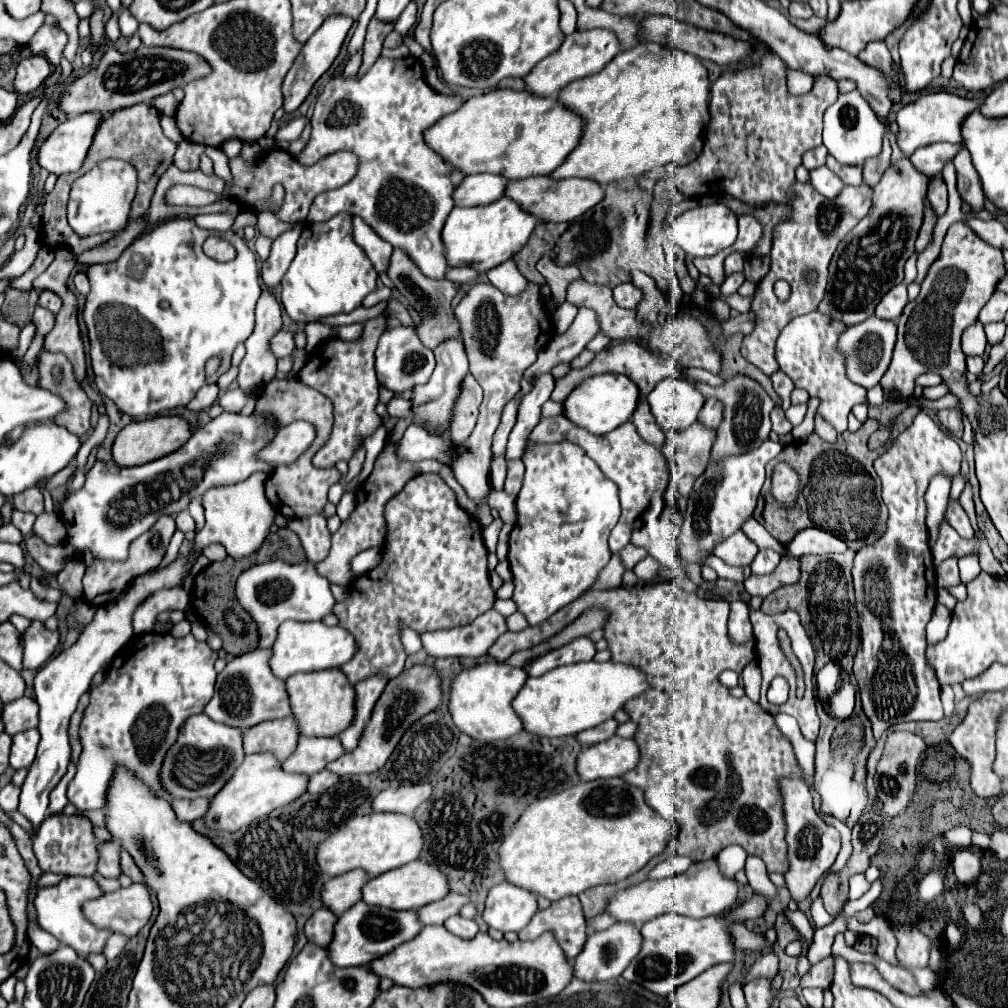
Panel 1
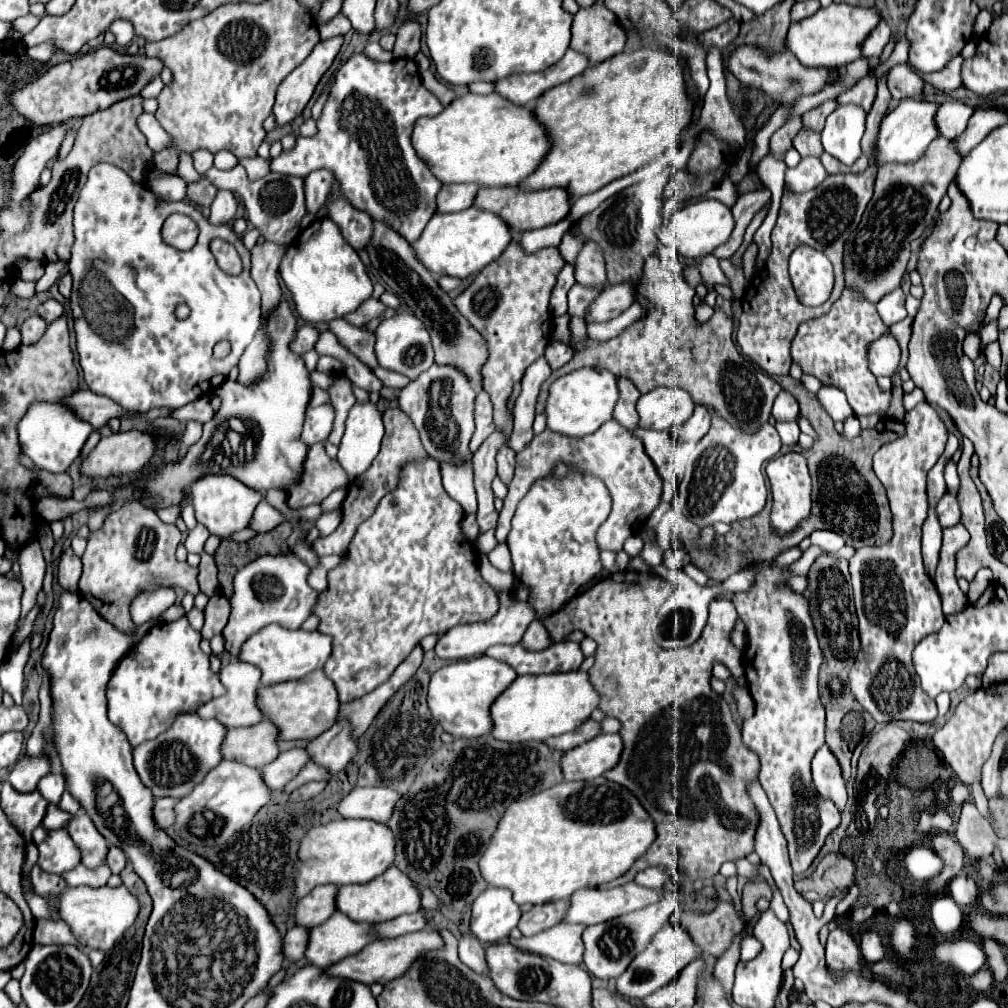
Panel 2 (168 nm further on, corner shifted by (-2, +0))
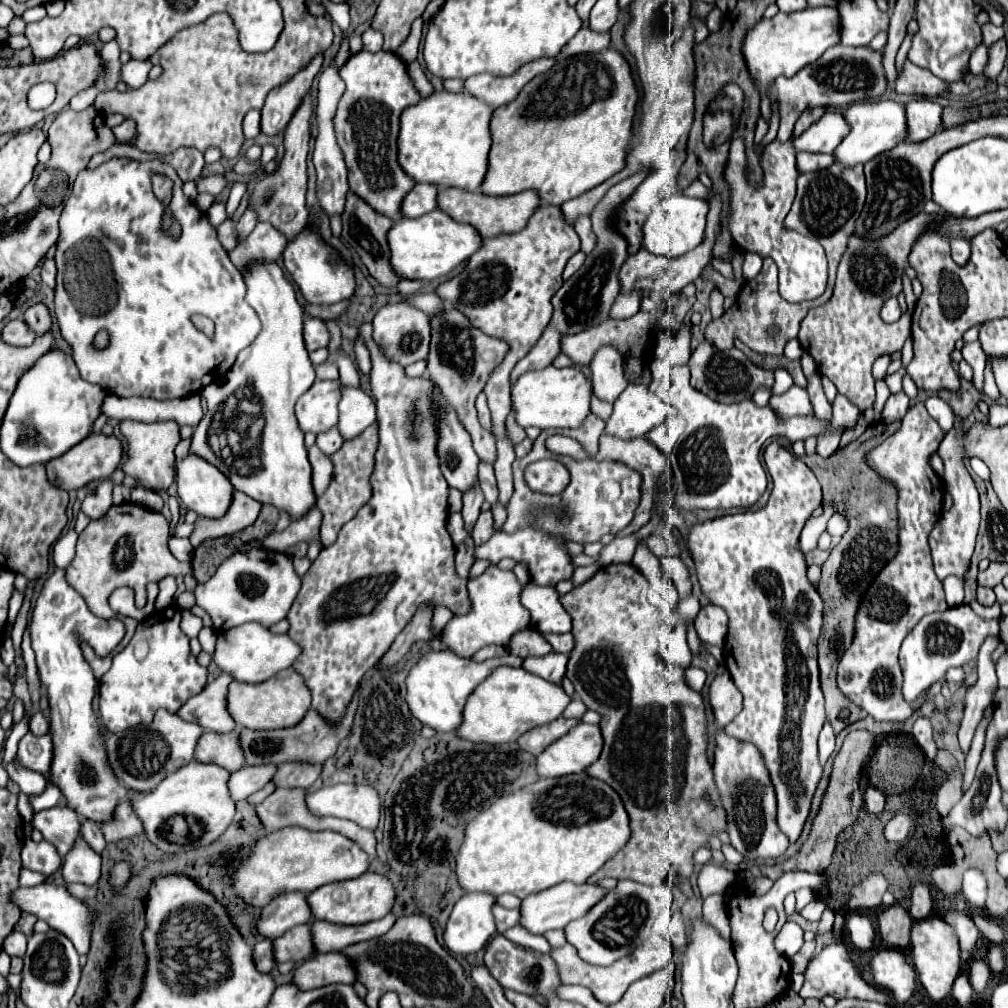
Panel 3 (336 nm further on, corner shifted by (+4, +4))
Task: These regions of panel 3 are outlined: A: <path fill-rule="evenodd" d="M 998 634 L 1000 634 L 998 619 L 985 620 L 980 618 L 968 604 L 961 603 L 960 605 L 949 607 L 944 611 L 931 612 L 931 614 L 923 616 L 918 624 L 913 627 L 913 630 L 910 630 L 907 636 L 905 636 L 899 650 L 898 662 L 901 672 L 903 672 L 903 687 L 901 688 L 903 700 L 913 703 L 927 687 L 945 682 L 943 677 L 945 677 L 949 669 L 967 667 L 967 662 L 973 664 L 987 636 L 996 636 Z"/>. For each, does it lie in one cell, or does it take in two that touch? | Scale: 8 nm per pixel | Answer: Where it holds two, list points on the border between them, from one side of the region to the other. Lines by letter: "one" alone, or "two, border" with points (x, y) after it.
A: one

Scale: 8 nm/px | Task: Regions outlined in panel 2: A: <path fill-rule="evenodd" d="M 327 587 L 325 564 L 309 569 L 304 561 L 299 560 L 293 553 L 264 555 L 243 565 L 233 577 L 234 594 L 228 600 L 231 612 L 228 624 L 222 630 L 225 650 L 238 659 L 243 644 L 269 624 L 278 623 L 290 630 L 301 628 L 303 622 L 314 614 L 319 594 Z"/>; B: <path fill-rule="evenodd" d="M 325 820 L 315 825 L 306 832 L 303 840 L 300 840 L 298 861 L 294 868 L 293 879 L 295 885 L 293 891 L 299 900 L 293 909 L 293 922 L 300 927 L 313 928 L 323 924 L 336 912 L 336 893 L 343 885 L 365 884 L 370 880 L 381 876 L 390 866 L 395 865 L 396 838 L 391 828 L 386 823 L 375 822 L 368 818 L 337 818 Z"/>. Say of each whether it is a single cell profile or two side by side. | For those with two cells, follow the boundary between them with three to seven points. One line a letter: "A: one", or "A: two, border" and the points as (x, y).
A: two, border (310, 569), (307, 581), (319, 593)
B: two, border (340, 886), (332, 883), (318, 885), (299, 899)

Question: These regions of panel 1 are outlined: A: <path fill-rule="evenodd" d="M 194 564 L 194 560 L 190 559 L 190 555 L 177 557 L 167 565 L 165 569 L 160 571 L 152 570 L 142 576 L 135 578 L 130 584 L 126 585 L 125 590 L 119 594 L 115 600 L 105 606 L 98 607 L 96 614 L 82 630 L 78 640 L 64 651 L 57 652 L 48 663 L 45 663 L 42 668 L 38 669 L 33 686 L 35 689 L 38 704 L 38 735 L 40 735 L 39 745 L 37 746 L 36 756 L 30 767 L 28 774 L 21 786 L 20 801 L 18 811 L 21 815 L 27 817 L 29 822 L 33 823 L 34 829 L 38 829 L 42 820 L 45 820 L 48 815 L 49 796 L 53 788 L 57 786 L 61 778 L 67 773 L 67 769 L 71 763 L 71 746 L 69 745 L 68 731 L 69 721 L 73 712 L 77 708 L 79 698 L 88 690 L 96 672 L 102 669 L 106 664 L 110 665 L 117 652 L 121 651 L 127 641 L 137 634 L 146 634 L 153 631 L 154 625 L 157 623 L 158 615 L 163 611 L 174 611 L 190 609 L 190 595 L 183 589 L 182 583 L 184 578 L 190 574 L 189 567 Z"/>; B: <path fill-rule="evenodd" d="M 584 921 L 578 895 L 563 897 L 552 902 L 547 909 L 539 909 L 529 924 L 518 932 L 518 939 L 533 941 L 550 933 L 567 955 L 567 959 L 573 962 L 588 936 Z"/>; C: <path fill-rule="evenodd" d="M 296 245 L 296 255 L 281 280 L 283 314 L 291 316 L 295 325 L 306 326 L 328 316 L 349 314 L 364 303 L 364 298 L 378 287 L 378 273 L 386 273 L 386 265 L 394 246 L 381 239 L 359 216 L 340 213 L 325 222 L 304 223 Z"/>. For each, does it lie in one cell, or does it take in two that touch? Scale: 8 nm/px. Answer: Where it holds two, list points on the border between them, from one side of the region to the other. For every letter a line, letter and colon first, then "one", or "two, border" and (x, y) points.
A: two, border (181, 586), (157, 589), (147, 595), (136, 606), (131, 616), (131, 626), (134, 634)
B: one
C: two, border (352, 216), (350, 229), (352, 240), (364, 252), (369, 263), (377, 273)

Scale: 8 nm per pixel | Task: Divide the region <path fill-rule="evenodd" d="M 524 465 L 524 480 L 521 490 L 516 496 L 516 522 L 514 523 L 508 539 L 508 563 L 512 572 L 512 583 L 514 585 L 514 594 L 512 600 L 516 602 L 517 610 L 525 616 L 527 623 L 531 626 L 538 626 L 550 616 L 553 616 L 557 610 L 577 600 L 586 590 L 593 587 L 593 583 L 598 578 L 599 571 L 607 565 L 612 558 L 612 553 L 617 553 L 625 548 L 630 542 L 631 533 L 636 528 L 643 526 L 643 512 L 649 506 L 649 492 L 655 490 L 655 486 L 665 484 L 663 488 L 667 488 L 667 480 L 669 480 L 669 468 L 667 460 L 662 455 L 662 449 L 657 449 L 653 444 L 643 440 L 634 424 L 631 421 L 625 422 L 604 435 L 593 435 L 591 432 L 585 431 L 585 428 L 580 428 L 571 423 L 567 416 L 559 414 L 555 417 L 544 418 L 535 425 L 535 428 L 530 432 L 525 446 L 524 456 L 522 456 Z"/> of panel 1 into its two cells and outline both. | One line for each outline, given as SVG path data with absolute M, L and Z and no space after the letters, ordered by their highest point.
M559 414L555 417L544 418L535 425L535 428L530 432L527 441L525 450L535 446L537 444L553 444L553 443L573 443L577 444L578 447L584 449L587 456L593 461L596 461L599 468L603 471L603 474L613 481L614 484L618 486L618 498L620 499L621 514L620 518L616 525L614 525L613 530L611 530L608 537L608 546L611 553L617 553L625 548L630 542L631 533L636 528L643 526L643 512L647 510L649 506L649 492L655 490L655 486L659 484L665 484L663 488L667 488L667 480L669 480L669 468L667 460L664 455L662 455L662 449L657 449L653 444L643 440L637 429L634 428L634 424L631 421L625 422L618 426L617 429L613 429L612 432L609 432L604 435L593 435L591 432L585 431L585 428L580 428L577 425L571 423L571 420L568 420L567 416L564 414Z
M573 443L537 444L524 451L524 480L516 496L516 522L508 539L508 563L512 572L517 610L527 623L538 626L557 610L577 600L593 587L599 571L612 558L608 537L617 524L621 506L618 486L609 480L596 461Z

